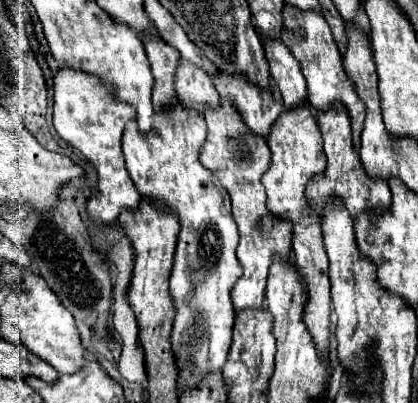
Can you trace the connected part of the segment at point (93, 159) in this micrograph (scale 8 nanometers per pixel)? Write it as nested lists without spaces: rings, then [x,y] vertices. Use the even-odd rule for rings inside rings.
[[[59,68],[55,74],[55,106],[53,106],[53,126],[61,140],[77,148],[95,168],[99,176],[97,196],[87,202],[87,212],[95,222],[113,224],[123,208],[137,208],[141,194],[133,188],[133,180],[125,170],[125,160],[121,152],[121,136],[125,124],[135,116],[135,108],[121,100],[109,96],[109,88],[89,76],[87,72],[77,72],[73,68]]]

